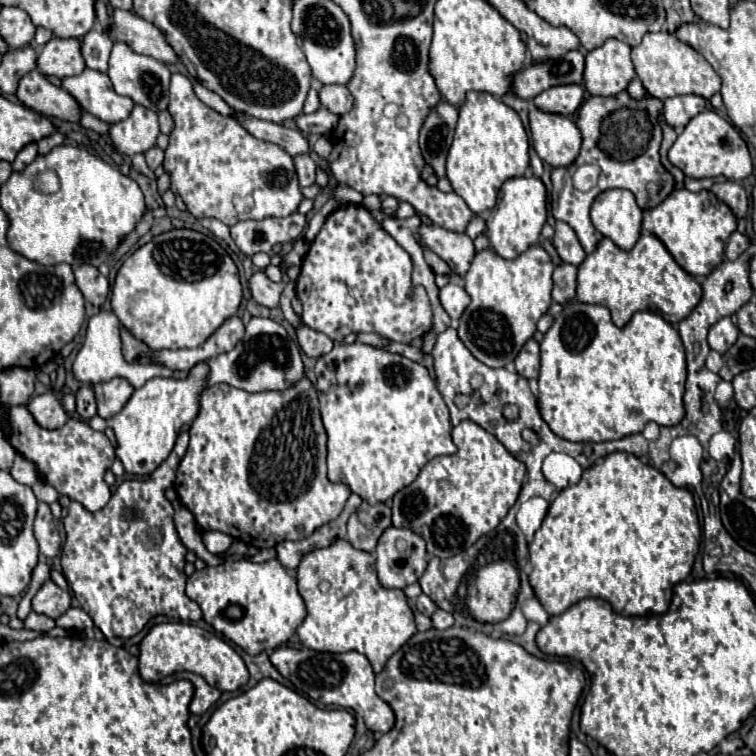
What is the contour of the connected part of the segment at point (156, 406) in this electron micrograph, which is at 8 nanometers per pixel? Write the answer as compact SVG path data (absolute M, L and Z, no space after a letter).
M198 363L192 367L188 379L150 379L144 387L136 389L128 403L118 411L112 419L108 419L108 427L116 435L116 457L122 461L126 473L130 475L150 475L160 467L162 461L170 455L178 433L186 431L196 413L198 413L198 397L204 389L208 365Z

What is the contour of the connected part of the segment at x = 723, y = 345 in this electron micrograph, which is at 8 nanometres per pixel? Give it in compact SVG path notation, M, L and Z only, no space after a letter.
M724 317L720 319L716 325L710 327L710 333L708 333L708 343L714 351L718 351L720 355L724 355L738 339L740 331L738 327L732 323L730 317Z

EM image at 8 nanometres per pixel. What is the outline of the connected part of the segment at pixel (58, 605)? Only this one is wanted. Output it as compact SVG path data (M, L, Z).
M46 581L32 599L32 611L58 619L70 609L70 593L62 591L54 581Z

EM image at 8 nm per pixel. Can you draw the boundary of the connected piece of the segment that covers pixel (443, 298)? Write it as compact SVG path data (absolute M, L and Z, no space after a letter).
M448 283L446 287L440 289L440 303L452 319L458 319L464 313L466 305L470 303L470 297L462 285Z

